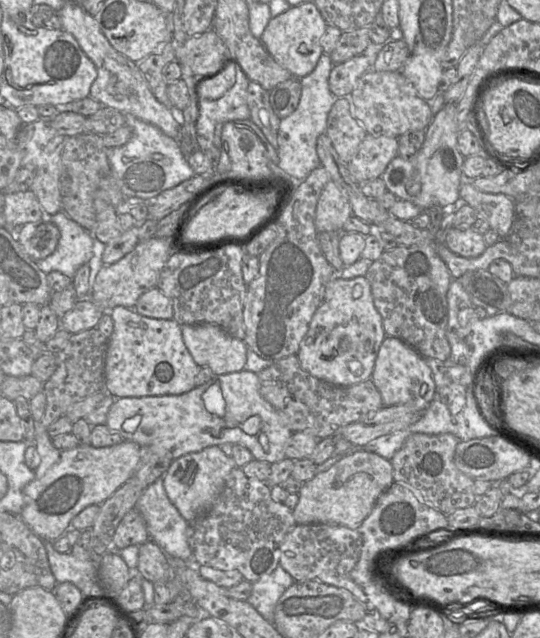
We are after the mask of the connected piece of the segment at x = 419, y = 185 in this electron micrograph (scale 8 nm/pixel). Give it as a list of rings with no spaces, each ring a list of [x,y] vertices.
[[[446,103],[426,128],[424,143],[417,154],[409,159],[398,155],[390,161],[381,176],[387,190],[423,210],[432,206],[453,205],[460,198],[459,189],[464,178],[462,166],[465,157],[458,150],[459,133],[456,103]]]

